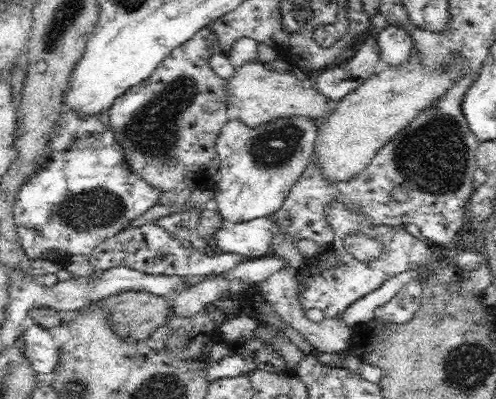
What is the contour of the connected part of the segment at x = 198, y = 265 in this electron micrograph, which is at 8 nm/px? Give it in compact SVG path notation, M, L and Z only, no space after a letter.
M153 221L142 226L129 226L97 245L88 255L91 265L97 272L125 266L155 275L217 275L231 271L243 259L240 253L216 252L214 255L199 253L194 247L185 247L182 239L171 235L166 229Z

